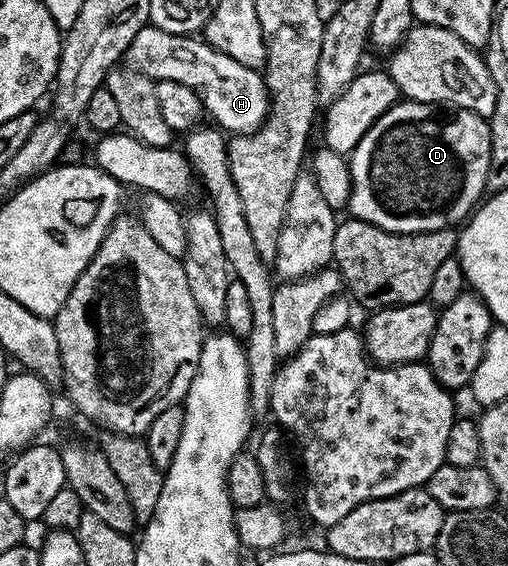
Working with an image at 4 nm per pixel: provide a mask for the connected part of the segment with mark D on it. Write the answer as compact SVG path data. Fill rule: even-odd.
M398 101L371 125L371 129L367 129L367 133L363 133L359 145L355 145L348 156L351 169L348 214L400 235L453 227L482 202L487 191L490 157L489 125L482 116L462 107L446 109L436 103Z

